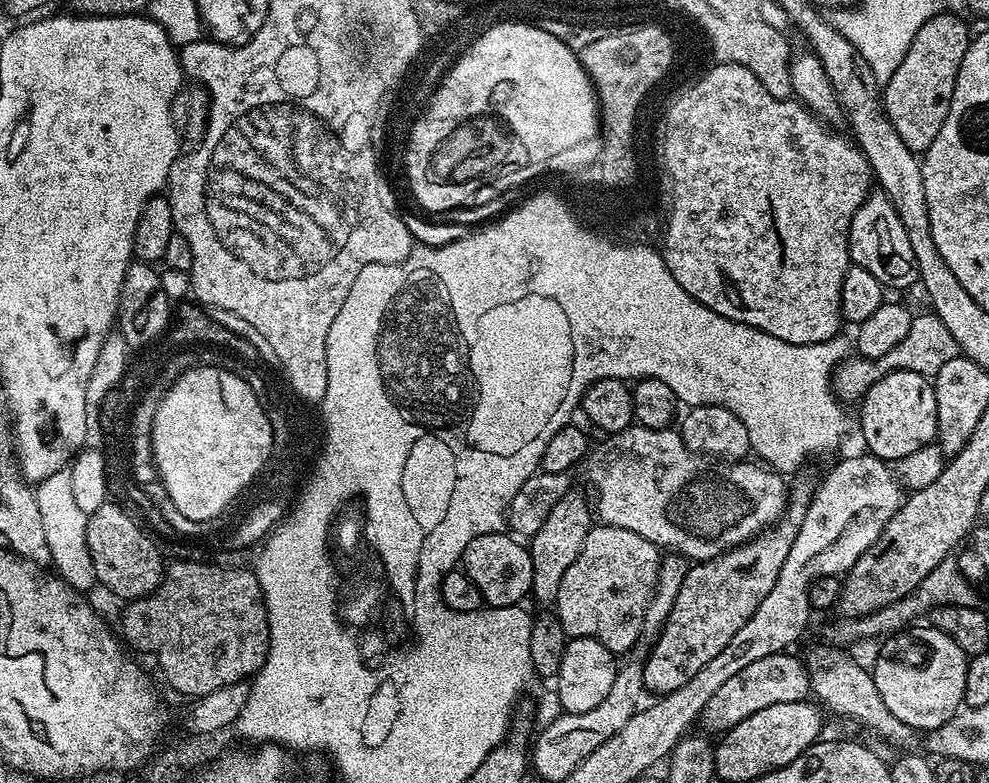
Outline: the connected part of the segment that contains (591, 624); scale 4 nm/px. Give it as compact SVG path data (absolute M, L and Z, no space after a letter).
M597 523L586 534L586 542L582 542L578 558L574 558L570 570L566 570L562 578L562 586L558 586L554 615L562 622L569 637L594 638L602 642L602 646L609 648L613 654L631 652L644 631L646 606L656 588L661 559L661 549L642 538L642 534L634 534L634 530L622 530L618 526Z

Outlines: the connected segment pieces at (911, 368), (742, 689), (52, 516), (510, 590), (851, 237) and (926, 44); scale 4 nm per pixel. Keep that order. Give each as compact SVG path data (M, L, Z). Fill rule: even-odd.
M913 315L910 334L906 334L906 338L902 338L902 342L898 342L898 346L894 346L894 350L890 350L890 354L877 360L871 360L859 354L849 355L848 359L841 363L833 373L834 391L837 397L844 402L859 401L868 393L870 386L874 386L874 382L878 382L891 372L913 372L919 376L934 378L938 374L938 370L942 370L942 366L946 366L946 362L961 355L958 342L954 342L954 334L950 334L950 330L946 330L945 324L936 315L927 315Z
M791 651L770 654L766 658L758 658L758 662L750 662L738 674L733 674L725 684L714 693L714 698L706 702L699 723L709 728L709 733L723 734L729 732L738 722L750 718L750 714L758 714L758 710L766 710L766 706L778 706L786 702L807 701L810 696L809 670L805 661L799 656L791 656Z
M67 470L50 474L50 478L35 485L38 514L42 514L42 527L46 529L46 542L50 546L51 567L59 576L81 594L88 594L97 587L94 562L90 562L90 548L86 546L88 516L78 507L74 493L70 491L70 474Z
M507 531L494 534L482 534L466 546L462 557L462 570L478 586L485 605L490 608L510 608L521 603L523 596L527 597L532 591L534 566L532 553L520 544L515 535Z
M873 191L864 199L862 206L858 206L848 231L848 254L855 267L870 270L885 289L908 288L919 281L918 262L914 258L910 238L906 238L906 226L902 226L902 218L898 218L898 210L894 210L885 192Z
M941 10L926 22L926 26L922 26L922 30L918 30L918 34L914 34L906 58L902 58L892 77L883 81L884 112L890 118L890 126L898 130L898 138L906 142L910 151L922 154L930 142L938 138L938 130L942 130L942 122L946 122L954 98L954 82L958 82L958 70L962 58L966 58L969 39L967 22Z

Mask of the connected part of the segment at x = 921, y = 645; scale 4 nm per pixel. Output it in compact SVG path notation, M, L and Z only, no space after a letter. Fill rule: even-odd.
M931 626L916 627L901 630L881 643L877 665L874 666L871 674L875 685L878 686L882 701L890 713L917 733L927 734L950 721L950 718L954 718L961 710L964 704L966 670L970 657L964 653L962 646L958 646L958 642L954 642L954 638L950 638L950 634L942 634L942 630Z

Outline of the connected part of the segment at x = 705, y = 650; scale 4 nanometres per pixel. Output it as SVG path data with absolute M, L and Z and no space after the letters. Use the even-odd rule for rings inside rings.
M793 487L786 505L788 524L777 522L754 539L747 540L745 544L740 544L729 552L723 552L712 560L696 562L689 567L686 578L678 590L678 598L674 598L674 610L670 610L670 618L666 618L666 626L656 637L648 658L644 661L644 686L649 693L663 694L678 690L678 686L686 686L686 682L690 682L690 678L694 678L698 670L702 670L702 666L706 666L706 662L710 662L710 658L714 658L714 654L718 654L718 650L722 650L722 646L726 646L726 642L730 642L730 638L734 638L734 634L738 634L738 630L746 626L746 622L750 622L762 598L766 598L774 582L778 582L778 570L782 570L782 562L786 562L786 554L790 554L790 546L794 546L794 538L802 526L802 518L806 518L812 493L811 487Z

